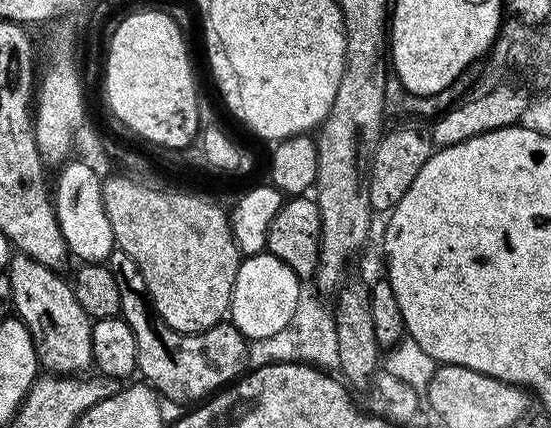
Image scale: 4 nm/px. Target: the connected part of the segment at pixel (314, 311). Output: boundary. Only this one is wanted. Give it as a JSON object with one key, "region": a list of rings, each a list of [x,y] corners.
{"region":[[[300,289],[293,319],[281,334],[256,338],[248,345],[247,362],[252,369],[273,363],[305,362],[328,372],[339,370],[340,356],[338,355],[335,317],[328,307],[325,308],[319,298],[321,296],[314,289],[312,290]]]}

